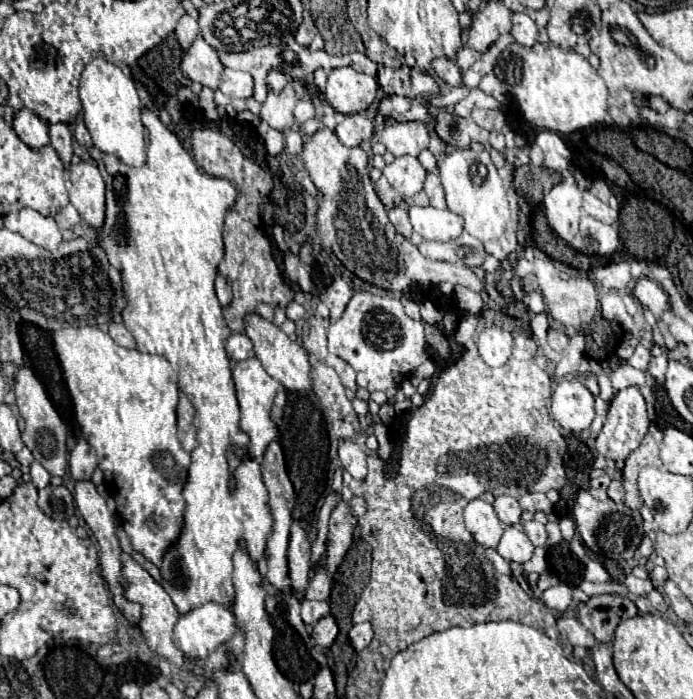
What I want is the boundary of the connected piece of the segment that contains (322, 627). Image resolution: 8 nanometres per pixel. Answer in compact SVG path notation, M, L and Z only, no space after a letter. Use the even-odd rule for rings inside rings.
M324 616L324 618L320 618L320 620L314 624L312 636L314 636L314 640L316 640L318 646L324 646L324 648L332 646L336 634L338 634L338 626L336 626L336 622L334 622L332 616Z

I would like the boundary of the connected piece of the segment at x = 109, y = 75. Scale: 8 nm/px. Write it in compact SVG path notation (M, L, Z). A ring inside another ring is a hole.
M92 58L80 76L80 100L94 146L104 154L118 156L128 166L142 166L146 158L144 126L140 122L140 98L130 76L104 58Z

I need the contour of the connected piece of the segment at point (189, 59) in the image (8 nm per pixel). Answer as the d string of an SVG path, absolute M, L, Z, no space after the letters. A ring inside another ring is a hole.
M198 36L188 54L182 58L182 70L192 82L218 90L224 66L218 60L216 50Z

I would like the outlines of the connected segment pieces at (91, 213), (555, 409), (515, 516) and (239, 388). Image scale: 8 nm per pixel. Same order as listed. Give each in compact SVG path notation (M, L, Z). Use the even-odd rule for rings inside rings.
M94 162L72 164L70 172L70 204L80 212L82 220L100 230L104 224L104 180Z
M576 380L558 382L550 402L552 418L568 432L582 432L594 420L594 396Z
M502 494L502 496L498 496L498 498L494 500L494 510L496 510L498 518L500 518L504 524L508 524L508 526L520 524L520 512L522 512L522 508L520 508L520 504L518 504L518 498L512 498L512 496Z
M248 358L242 360L234 366L234 384L236 384L236 396L240 402L240 428L250 436L250 444L248 444L248 454L256 460L262 460L264 450L270 442L278 439L278 430L274 426L274 422L270 420L270 408L274 402L274 396L280 388L280 382L274 380L258 362L258 358Z

